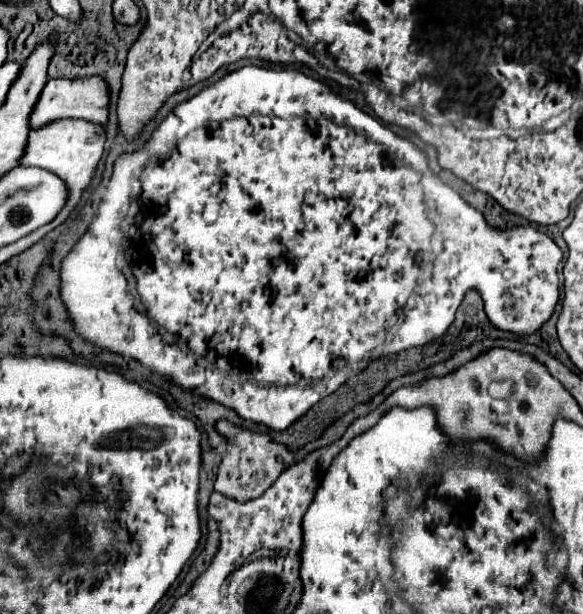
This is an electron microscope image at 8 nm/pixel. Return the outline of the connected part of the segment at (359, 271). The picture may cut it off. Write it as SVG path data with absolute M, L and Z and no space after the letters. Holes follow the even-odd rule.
M247 65L247 67L241 67L241 69L237 69L237 71L231 71L231 73L227 73L223 79L219 79L219 81L215 81L213 85L205 87L203 91L199 91L199 93L197 93L195 97L191 97L189 101L185 101L185 103L177 105L177 107L169 113L169 117L161 121L161 125L153 131L151 139L149 139L141 149L134 152L125 152L115 161L113 175L111 175L111 179L109 179L109 185L105 187L103 199L101 199L101 203L99 203L99 207L97 207L97 217L93 217L93 221L89 223L87 231L79 237L79 241L73 245L73 249L71 249L71 251L63 257L63 261L61 261L61 271L59 271L59 277L61 277L59 295L61 295L63 305L67 307L69 321L71 321L71 325L73 325L75 333L77 333L79 337L83 337L83 341L85 341L85 343L89 343L89 345L97 345L97 347L101 347L101 349L105 349L105 351L109 351L109 353L121 355L121 357L135 359L137 363L141 363L143 367L147 367L151 373L157 373L157 375L161 375L163 379L169 379L173 385L181 387L183 391L193 391L193 393L197 393L197 395L201 395L201 397L213 399L213 401L217 401L217 403L221 403L221 405L225 405L225 407L233 409L241 419L247 419L247 421L253 421L253 423L265 425L265 427L269 427L269 429L273 429L273 431L285 431L293 421L297 421L299 417L303 417L303 415L305 415L305 413L315 405L315 403L319 403L323 397L327 397L327 395L331 395L333 391L337 391L337 389L339 389L339 387L341 387L349 377L353 377L353 375L357 375L359 371L363 371L363 369L369 365L369 361L371 361L371 359L379 359L379 357L383 357L383 355L391 355L391 353L399 353L399 351L405 351L405 349L411 349L411 347L427 345L427 343L435 341L437 337L441 337L441 335L449 329L449 325L453 323L453 319L455 319L455 311L457 311L459 303L463 301L463 295L465 295L471 287L473 287L473 289L479 289L479 293L481 293L481 297L483 297L483 301L485 301L485 313L487 313L489 321L491 321L497 329L501 329L501 331L509 331L509 333L515 333L515 335L531 335L531 333L539 331L539 329L541 329L541 325L543 325L545 321L549 321L549 317L553 315L555 305L557 305L557 301L559 301L559 277L557 277L557 265L559 265L559 261L561 261L561 257L563 257L561 249L553 243L553 239L551 239L551 237L547 237L545 233L541 233L541 231L537 231L537 229L533 229L533 227L529 227L529 225L527 225L527 227L505 229L505 231L499 231L499 229L489 227L489 225L485 223L483 215L481 215L477 209L473 209L469 203L465 203L465 201L459 197L459 193L455 193L455 191L453 191L453 188L449 183L441 182L441 179L439 179L439 177L437 177L429 167L427 167L427 169L419 169L419 171L423 173L423 177L421 177L421 183L423 183L423 197L419 197L419 193L411 193L411 197L407 197L407 201L399 201L399 197L403 197L403 185L411 185L411 181L403 181L403 173L415 173L415 165L417 165L415 161L423 161L423 165L427 165L427 157L425 157L425 153L421 153L421 151L419 151L417 159L415 159L415 157L411 157L411 153L403 153L403 145L399 145L399 135L395 135L395 133L393 133L393 131L389 131L385 125L381 125L379 121L375 121L371 115L367 115L365 111L361 111L353 101L347 101L343 95L339 95L337 91L333 91L327 83L321 83L321 81L317 81L317 79L313 79L313 77L309 77L309 75L306 75L301 71L271 69L271 67L259 67L259 65ZM138 195L137 205L139 205L139 209L145 209L145 207L149 207L151 203L161 203L161 201L165 201L165 203L161 205L161 211L159 211L159 221L155 221L155 211L153 211L153 215L147 215L145 219L139 219L139 221L135 223L135 231L129 235L135 243L137 243L139 239L149 239L149 241L147 241L147 245L145 245L145 253L147 253L147 255L145 255L145 259L141 259L143 269L133 269L135 289L137 289L137 295L139 295L139 299L141 299L141 303L143 303L143 307L145 307L145 311L147 311L147 317L149 317L151 321L155 321L159 327L163 327L163 329L167 329L169 333L177 335L179 343L181 343L181 345L187 345L187 347L195 353L195 361L197 361L201 367L211 369L211 371L219 369L219 371L233 373L233 375L223 375L223 373L205 375L205 369L203 369L203 371L199 371L199 367L193 363L193 359L189 357L189 353L177 353L177 345L167 345L167 343L159 337L159 333L155 333L155 327L151 325L151 321L147 321L147 317L143 317L143 313L139 313L139 309L135 309L135 305L131 305L131 297L127 297L127 289L123 289L123 277L119 277L119 270L123 268L123 266L131 264L133 258L131 255L132 252L130 253L128 247L124 247L122 244L126 235L120 229L120 223L125 216L123 213L125 212L124 210L127 210L132 202L131 196ZM429 231L431 231L431 233L435 233L435 231L437 231L437 233L441 235L441 239L445 237L445 241L443 241L443 251L437 255L437 259L435 259L435 263L433 263L433 267L431 267L431 273L427 275L427 273L425 273L425 269L429 271L429 259L431 259L431 239L429 239Z

